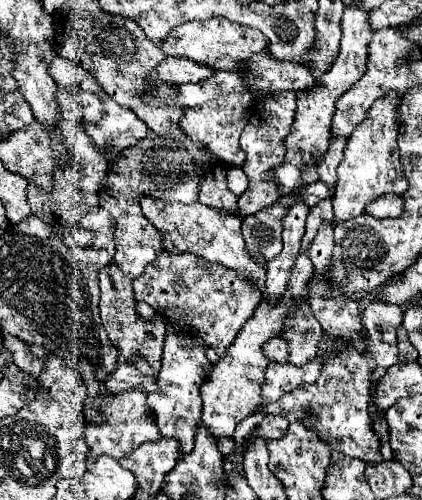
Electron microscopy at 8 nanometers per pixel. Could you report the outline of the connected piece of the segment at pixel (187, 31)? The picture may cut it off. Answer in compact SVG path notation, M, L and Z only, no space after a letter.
M209 18L209 20L199 20L199 22L189 22L173 28L167 38L161 42L161 50L167 56L177 56L177 58L189 58L201 66L209 66L213 70L239 70L243 62L257 52L267 50L265 36L257 32L255 28L241 26L231 22L227 18Z

